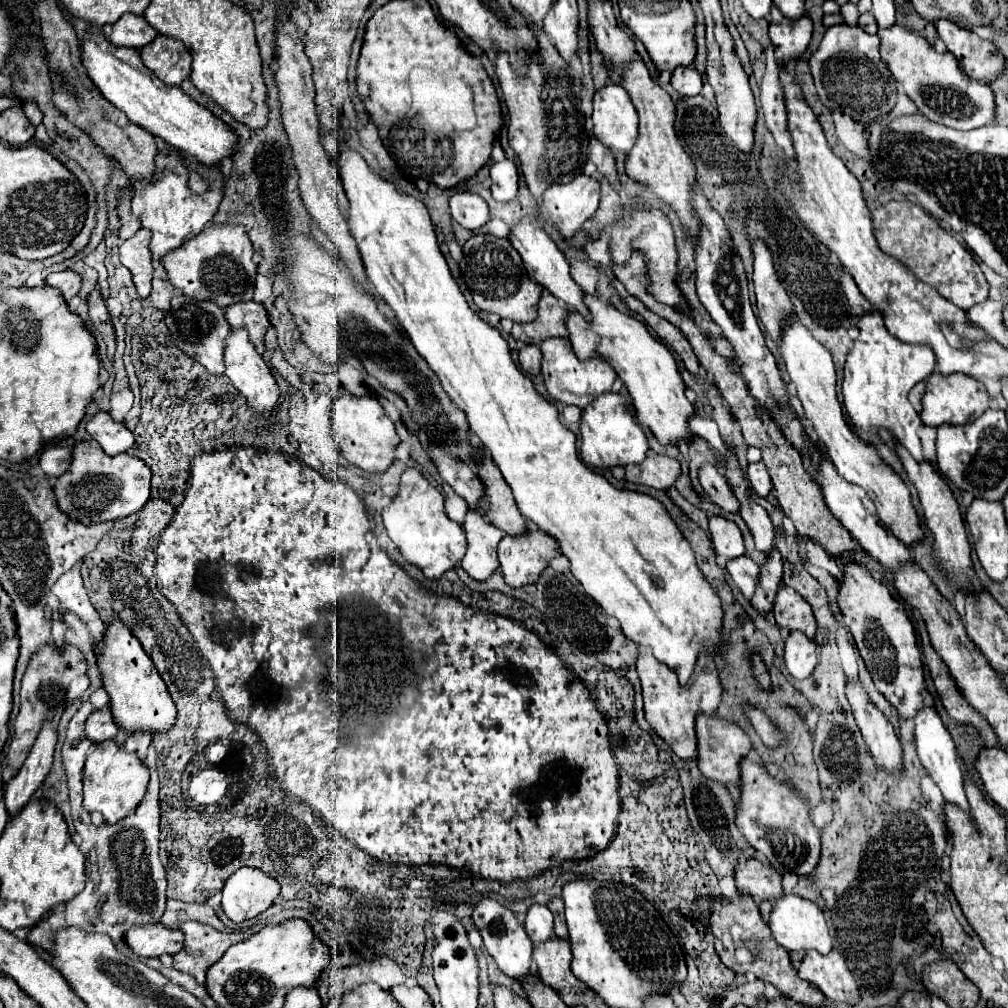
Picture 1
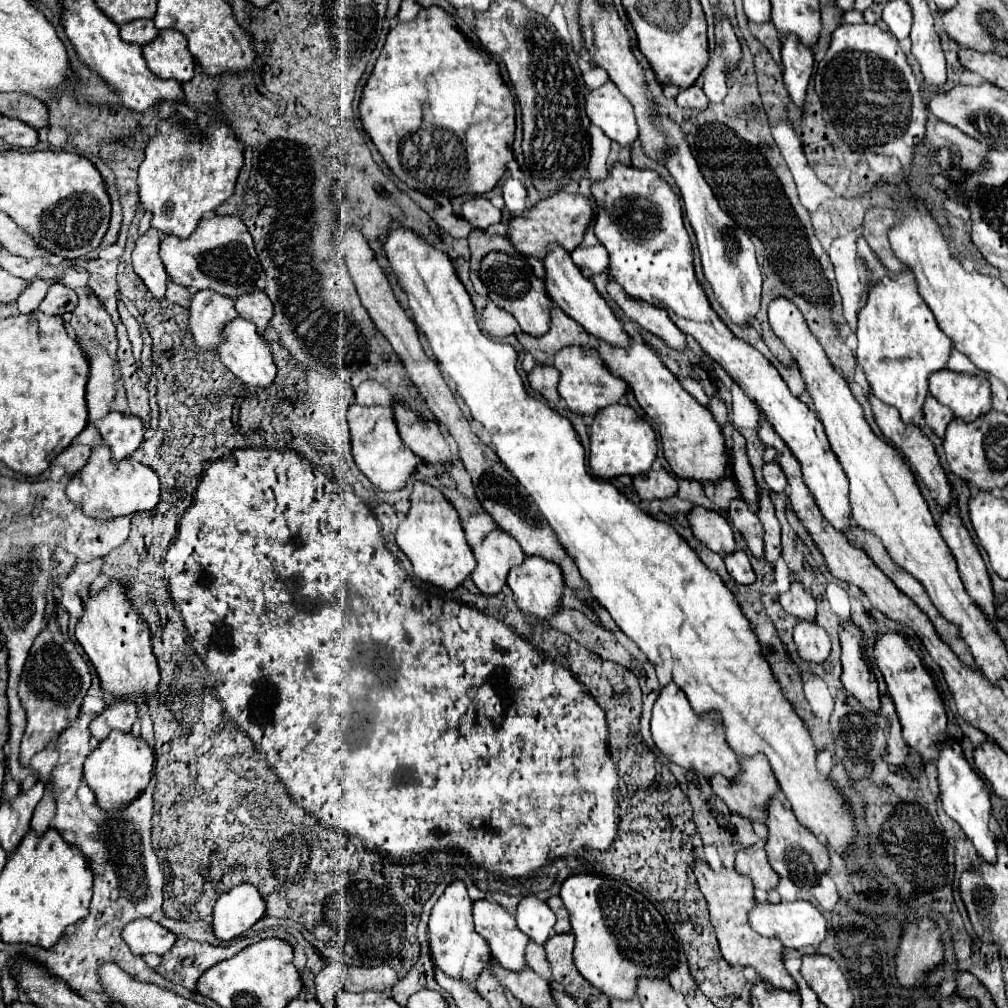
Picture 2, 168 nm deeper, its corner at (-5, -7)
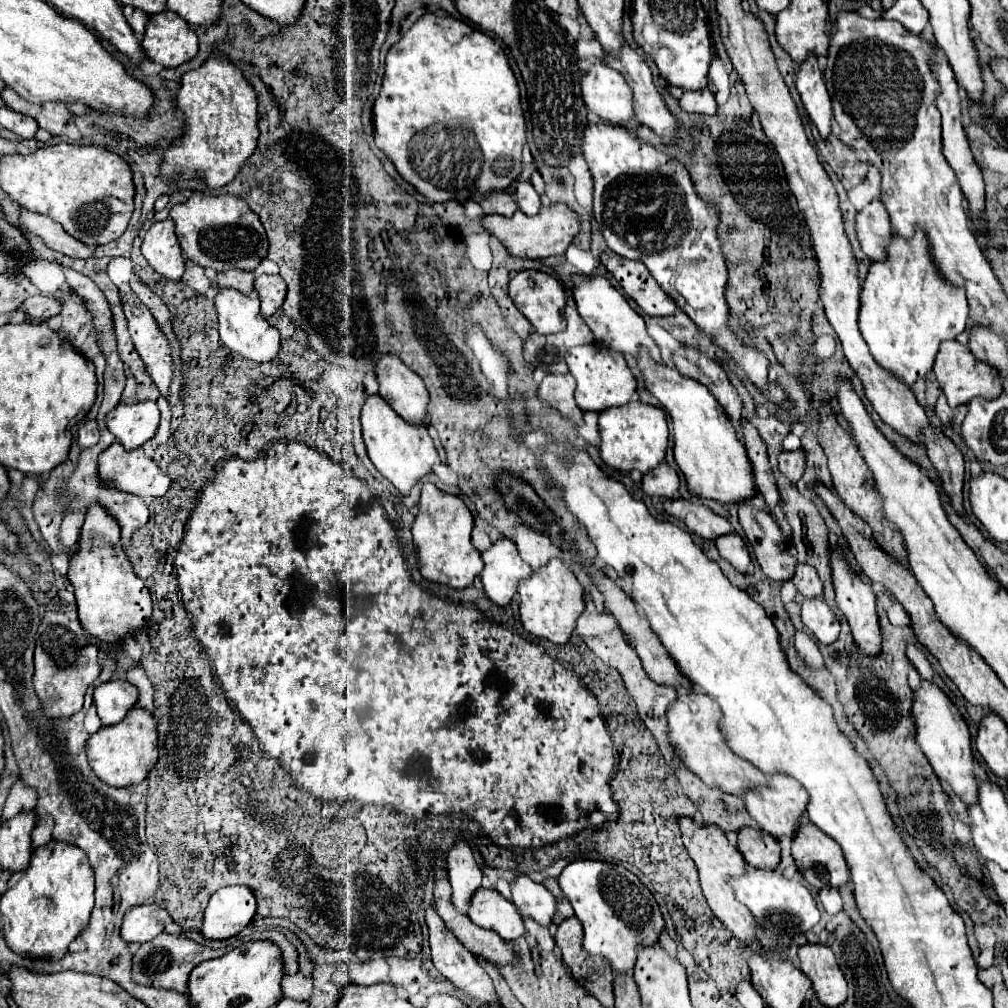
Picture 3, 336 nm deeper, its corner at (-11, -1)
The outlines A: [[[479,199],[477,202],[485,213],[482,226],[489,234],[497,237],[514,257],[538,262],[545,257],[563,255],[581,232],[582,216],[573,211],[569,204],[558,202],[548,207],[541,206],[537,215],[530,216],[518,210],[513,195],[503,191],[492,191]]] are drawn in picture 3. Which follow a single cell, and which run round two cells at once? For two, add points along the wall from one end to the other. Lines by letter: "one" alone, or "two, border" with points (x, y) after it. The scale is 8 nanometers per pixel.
A: two, border (518, 210), (507, 217), (498, 213), (485, 215)

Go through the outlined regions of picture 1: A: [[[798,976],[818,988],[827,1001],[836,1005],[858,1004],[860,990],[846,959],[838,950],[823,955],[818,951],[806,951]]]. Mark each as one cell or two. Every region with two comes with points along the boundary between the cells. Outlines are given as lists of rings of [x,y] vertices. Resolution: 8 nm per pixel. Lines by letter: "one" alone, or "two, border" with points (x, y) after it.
A: one

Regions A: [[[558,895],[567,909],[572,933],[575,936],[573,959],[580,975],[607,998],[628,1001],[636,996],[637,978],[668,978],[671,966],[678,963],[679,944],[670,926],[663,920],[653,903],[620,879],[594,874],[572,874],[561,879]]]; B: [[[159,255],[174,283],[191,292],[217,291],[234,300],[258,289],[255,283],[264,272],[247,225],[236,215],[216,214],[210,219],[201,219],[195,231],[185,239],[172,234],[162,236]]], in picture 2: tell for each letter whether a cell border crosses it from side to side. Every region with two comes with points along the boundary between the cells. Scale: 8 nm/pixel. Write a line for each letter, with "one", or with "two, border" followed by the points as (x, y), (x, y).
A: one
B: one

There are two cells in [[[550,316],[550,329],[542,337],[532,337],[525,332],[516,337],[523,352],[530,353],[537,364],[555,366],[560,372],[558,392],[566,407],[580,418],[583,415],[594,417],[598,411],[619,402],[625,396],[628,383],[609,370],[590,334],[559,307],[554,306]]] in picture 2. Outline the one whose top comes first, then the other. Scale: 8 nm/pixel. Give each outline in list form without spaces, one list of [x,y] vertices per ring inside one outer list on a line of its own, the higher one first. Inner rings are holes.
[[[554,306],[550,316],[550,329],[542,337],[532,337],[525,332],[516,336],[523,352],[530,353],[537,364],[552,365],[555,355],[564,347],[593,345],[590,334],[562,309]]]
[[[595,344],[564,347],[555,355],[552,366],[560,372],[558,383],[560,398],[564,399],[566,407],[580,418],[583,415],[594,417],[598,411],[619,402],[628,389],[628,383],[612,373],[603,362]]]

